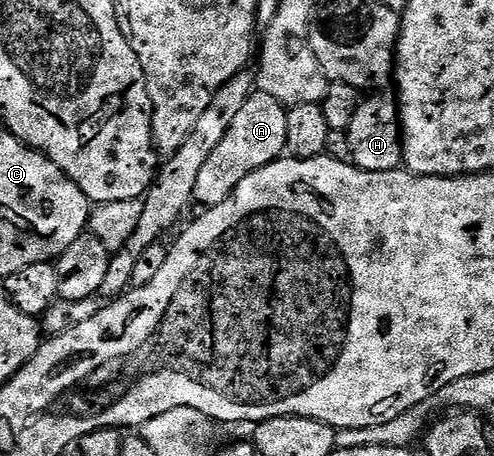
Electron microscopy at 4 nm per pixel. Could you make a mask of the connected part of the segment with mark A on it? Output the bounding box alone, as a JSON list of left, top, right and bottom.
[197,91,287,207]

